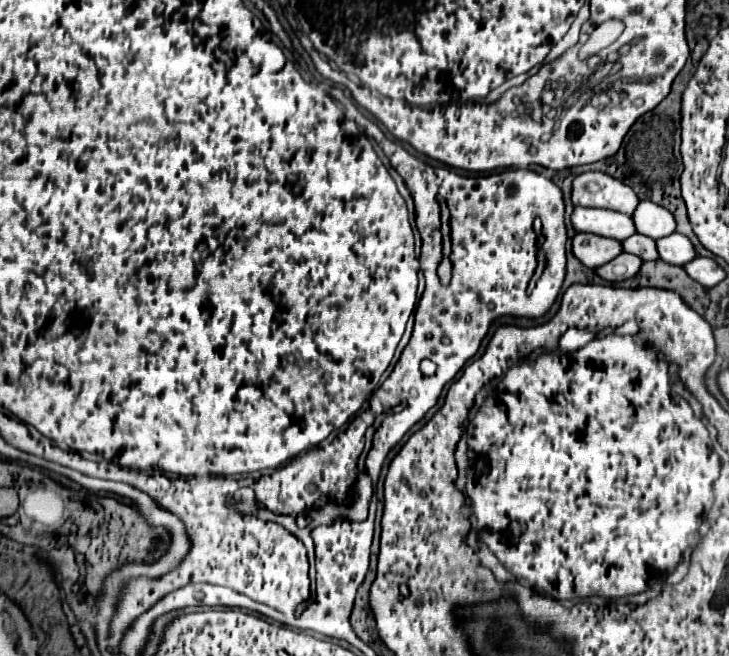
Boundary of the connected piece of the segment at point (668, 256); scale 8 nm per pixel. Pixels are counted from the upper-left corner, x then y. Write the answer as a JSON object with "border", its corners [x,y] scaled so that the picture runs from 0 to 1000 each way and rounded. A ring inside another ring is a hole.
{"border":[[[934,355],[915,358],[904,364],[901,373],[904,373],[904,392],[920,404],[942,404],[956,392],[951,370]]]}

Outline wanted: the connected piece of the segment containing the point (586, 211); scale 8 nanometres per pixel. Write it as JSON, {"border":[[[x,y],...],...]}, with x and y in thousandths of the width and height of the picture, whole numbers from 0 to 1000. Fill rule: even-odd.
{"border":[[[789,316],[783,337],[786,337],[786,346],[791,352],[841,361],[841,364],[849,364],[849,367],[857,367],[860,361],[871,358],[868,331],[860,331],[857,325],[838,322],[838,319]]]}

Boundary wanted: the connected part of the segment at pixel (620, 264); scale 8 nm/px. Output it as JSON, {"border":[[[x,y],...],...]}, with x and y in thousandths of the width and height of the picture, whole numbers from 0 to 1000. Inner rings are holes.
{"border":[[[852,386],[841,398],[830,401],[827,407],[819,410],[819,419],[827,422],[830,428],[857,428],[868,422],[882,404],[882,395],[866,389],[866,386]]]}

